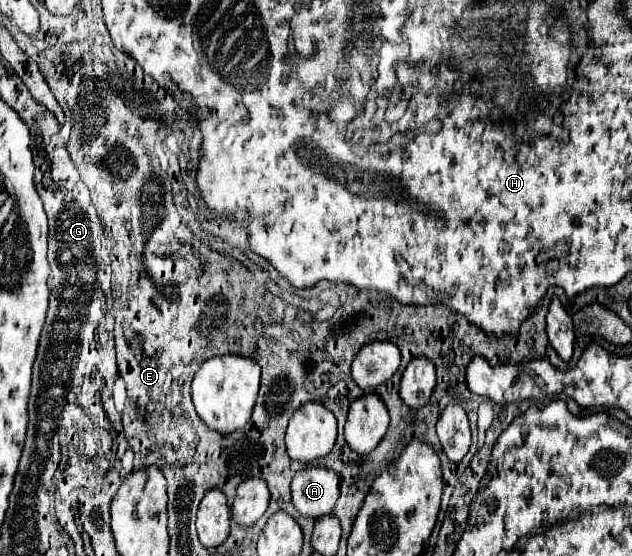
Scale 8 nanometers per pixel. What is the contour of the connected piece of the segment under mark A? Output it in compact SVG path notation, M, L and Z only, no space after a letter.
M319 466L299 470L291 482L291 496L295 508L303 516L319 518L331 514L339 498L339 484L335 484L335 472Z

